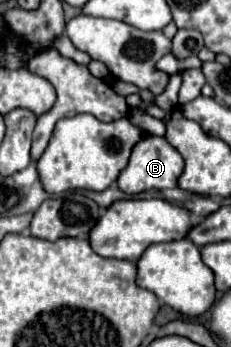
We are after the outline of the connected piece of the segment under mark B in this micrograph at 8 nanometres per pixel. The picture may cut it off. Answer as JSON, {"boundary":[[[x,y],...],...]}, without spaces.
{"boundary":[[[148,135],[132,147],[130,163],[120,173],[116,183],[128,195],[136,195],[136,193],[142,193],[142,191],[148,191],[148,189],[168,189],[168,187],[176,187],[176,181],[178,181],[182,169],[184,169],[182,155],[164,137]]]}

